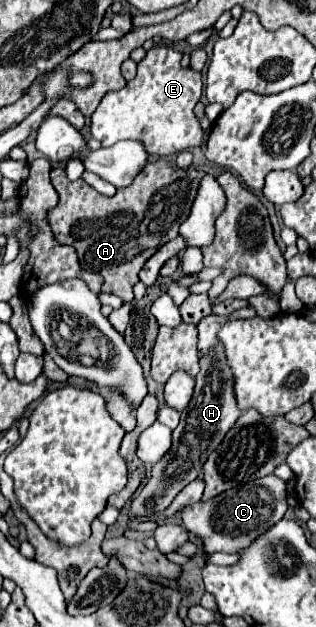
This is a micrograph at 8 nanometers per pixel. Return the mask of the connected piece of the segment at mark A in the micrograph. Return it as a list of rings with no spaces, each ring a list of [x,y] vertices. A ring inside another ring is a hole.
[[[157,160],[145,164],[145,168],[137,174],[131,186],[119,188],[113,198],[107,198],[93,190],[85,180],[71,182],[63,170],[63,166],[55,166],[51,170],[51,182],[59,194],[59,204],[49,210],[49,224],[53,228],[55,240],[59,244],[69,244],[77,250],[77,256],[81,260],[81,266],[89,272],[99,272],[105,278],[103,292],[117,294],[125,302],[133,300],[133,286],[139,282],[139,270],[143,264],[159,250],[159,246],[167,244],[175,236],[179,236],[179,226],[187,220],[191,212],[191,198],[195,200],[199,184],[203,180],[205,172],[197,170],[193,166],[189,168],[173,168],[167,160]]]

